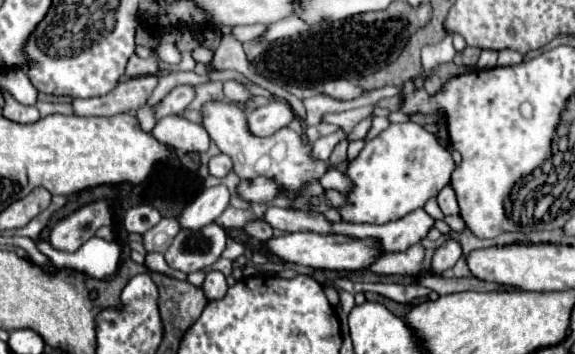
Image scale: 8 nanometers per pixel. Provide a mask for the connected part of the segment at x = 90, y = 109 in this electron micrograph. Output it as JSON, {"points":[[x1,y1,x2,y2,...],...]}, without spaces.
{"points":[[141,75,127,81,121,81,113,91,103,97,75,99,73,107,77,115,117,115,117,113,135,113,147,103,157,85,157,75]]}

